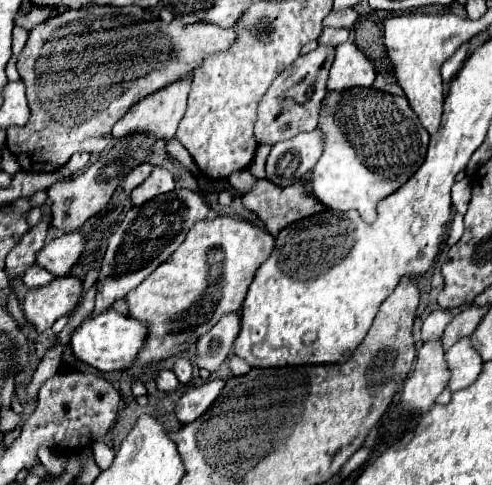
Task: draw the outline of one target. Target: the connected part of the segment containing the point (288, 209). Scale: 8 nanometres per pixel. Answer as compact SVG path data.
M258 179L246 195L242 195L242 205L256 213L264 223L266 231L274 237L278 231L302 217L314 215L322 209L322 205L312 197L302 181L280 189L266 179Z

